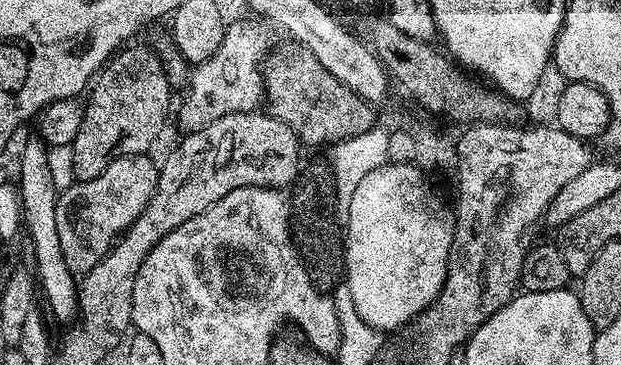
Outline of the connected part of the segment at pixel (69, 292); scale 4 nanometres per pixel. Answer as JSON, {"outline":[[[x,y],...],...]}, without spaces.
{"outline":[[[39,136],[32,139],[20,150],[20,187],[23,204],[23,221],[26,223],[26,234],[32,240],[34,250],[32,256],[36,260],[35,273],[42,298],[48,301],[48,308],[53,316],[63,324],[77,321],[80,312],[80,291],[78,278],[66,268],[66,256],[62,256],[62,244],[58,240],[58,216],[56,215],[56,200],[58,192],[54,188],[54,176],[50,176],[49,147],[45,146]]]}

